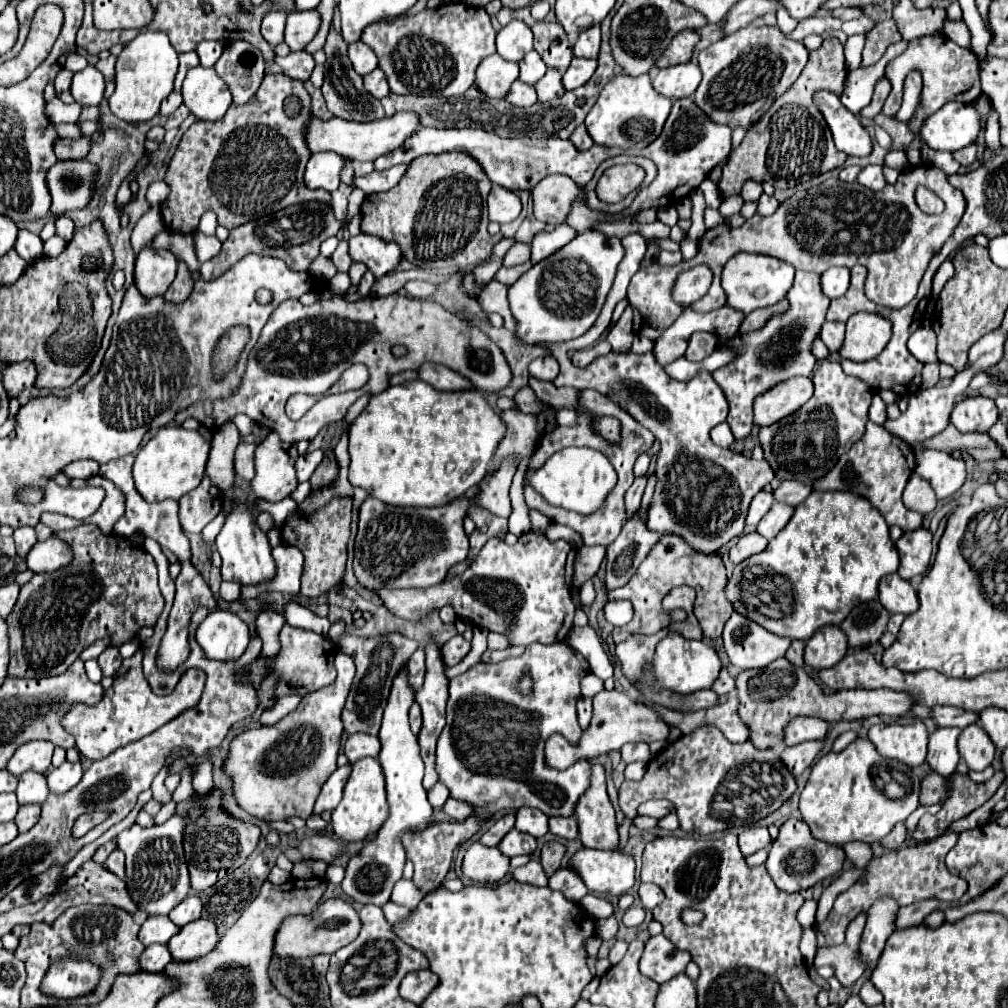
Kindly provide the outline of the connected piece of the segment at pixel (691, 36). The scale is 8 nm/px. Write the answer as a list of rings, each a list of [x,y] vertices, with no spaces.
[[[681,31],[675,37],[675,41],[671,41],[671,45],[663,53],[663,57],[657,61],[657,67],[661,69],[661,67],[671,67],[671,65],[691,61],[691,51],[697,43],[699,43],[699,33],[697,31]]]

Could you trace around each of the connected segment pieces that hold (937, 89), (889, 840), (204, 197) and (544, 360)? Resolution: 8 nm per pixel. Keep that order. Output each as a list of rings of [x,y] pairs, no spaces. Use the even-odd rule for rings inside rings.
[[[943,33],[909,41],[909,47],[899,57],[887,63],[885,77],[891,81],[891,75],[907,75],[911,71],[921,71],[921,77],[923,77],[923,103],[921,103],[921,109],[911,119],[913,133],[919,133],[919,125],[923,123],[923,119],[935,113],[943,103],[947,101],[973,103],[981,95],[977,55],[971,49],[963,49],[955,45],[949,37],[943,37]]]
[[[899,823],[899,825],[895,825],[895,827],[893,827],[893,831],[891,831],[887,837],[883,837],[879,843],[881,843],[881,847],[883,847],[883,849],[895,851],[895,849],[899,849],[899,847],[905,843],[905,839],[907,839],[905,825],[903,825],[903,823]]]
[[[277,73],[265,75],[261,85],[269,87],[269,101],[259,103],[253,97],[247,105],[233,103],[219,121],[195,121],[185,131],[165,175],[171,193],[161,205],[161,215],[169,229],[195,233],[205,211],[213,211],[219,225],[239,227],[295,203],[331,201],[327,191],[307,189],[303,183],[303,171],[311,157],[303,137],[307,119],[311,119],[311,95],[303,81]],[[291,93],[303,103],[303,111],[295,119],[289,119],[283,111],[283,101]]]
[[[551,355],[537,357],[529,365],[529,373],[531,373],[531,377],[537,377],[541,381],[553,381],[559,375],[559,363]]]

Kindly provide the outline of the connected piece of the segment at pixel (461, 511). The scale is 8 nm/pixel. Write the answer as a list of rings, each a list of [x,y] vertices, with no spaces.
[[[505,457],[499,469],[489,471],[475,499],[455,499],[443,507],[413,509],[413,507],[393,507],[379,499],[365,499],[359,509],[359,531],[355,539],[355,559],[353,571],[357,581],[365,589],[427,589],[445,579],[445,573],[455,563],[461,563],[469,555],[469,539],[463,531],[463,519],[467,517],[471,505],[481,505],[483,509],[509,517],[509,487],[517,471],[519,459]]]

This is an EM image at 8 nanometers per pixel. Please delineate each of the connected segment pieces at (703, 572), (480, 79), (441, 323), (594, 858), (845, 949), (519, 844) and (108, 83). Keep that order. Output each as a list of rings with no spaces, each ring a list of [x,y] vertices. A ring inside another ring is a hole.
[[[663,535],[659,539],[659,543],[649,551],[645,561],[639,565],[639,569],[631,577],[631,581],[619,589],[609,591],[609,601],[627,599],[633,603],[633,609],[635,609],[631,623],[627,623],[625,627],[613,629],[613,641],[621,643],[633,635],[651,635],[651,633],[657,633],[659,629],[663,629],[665,625],[669,625],[669,617],[665,615],[665,611],[661,607],[661,599],[665,597],[667,591],[671,591],[673,587],[679,587],[679,585],[689,585],[697,591],[693,615],[697,617],[697,621],[703,629],[703,635],[709,639],[721,637],[727,617],[731,617],[731,613],[733,613],[733,607],[729,605],[729,601],[725,599],[725,593],[723,593],[725,583],[727,583],[727,573],[725,573],[725,565],[723,565],[723,559],[719,553],[699,553],[697,549],[691,549],[691,545],[687,545],[687,541],[683,541],[683,537]]]
[[[495,53],[479,63],[475,87],[487,97],[505,97],[517,75],[519,65],[505,61],[501,55]]]
[[[391,293],[387,297],[367,295],[355,303],[347,301],[345,297],[331,297],[309,307],[301,305],[299,299],[291,299],[283,301],[263,327],[259,343],[249,353],[247,373],[243,375],[239,393],[215,403],[205,401],[191,405],[179,411],[175,421],[183,423],[185,419],[193,417],[213,431],[223,423],[233,421],[235,415],[245,413],[257,425],[267,425],[271,431],[279,433],[281,441],[311,441],[329,421],[339,421],[347,415],[349,407],[357,401],[357,397],[361,397],[361,389],[325,395],[297,421],[285,415],[285,401],[289,395],[323,395],[353,363],[367,365],[367,385],[373,385],[375,395],[389,387],[391,375],[407,369],[419,369],[427,361],[451,367],[453,371],[471,379],[471,383],[481,391],[499,391],[511,381],[511,369],[501,349],[477,327],[457,319],[439,303],[409,299],[399,293]],[[397,343],[407,347],[409,353],[405,357],[391,355],[391,347]]]
[[[581,849],[569,865],[581,875],[591,893],[621,897],[635,885],[635,859],[619,849]]]
[[[859,913],[847,927],[845,943],[839,947],[819,947],[815,957],[815,967],[833,965],[835,977],[845,985],[851,987],[863,973],[863,961],[855,961],[855,953],[859,953],[859,937],[863,933],[863,925],[867,921],[867,913]]]
[[[511,829],[503,839],[501,843],[497,845],[499,851],[507,857],[515,857],[515,855],[525,855],[525,853],[531,853],[533,851],[533,839],[529,839],[525,833],[517,831],[517,829]]]
[[[109,57],[109,59],[105,59],[105,61],[97,61],[97,69],[103,73],[103,77],[105,77],[105,99],[113,93],[113,89],[115,89],[115,59],[117,57]]]

